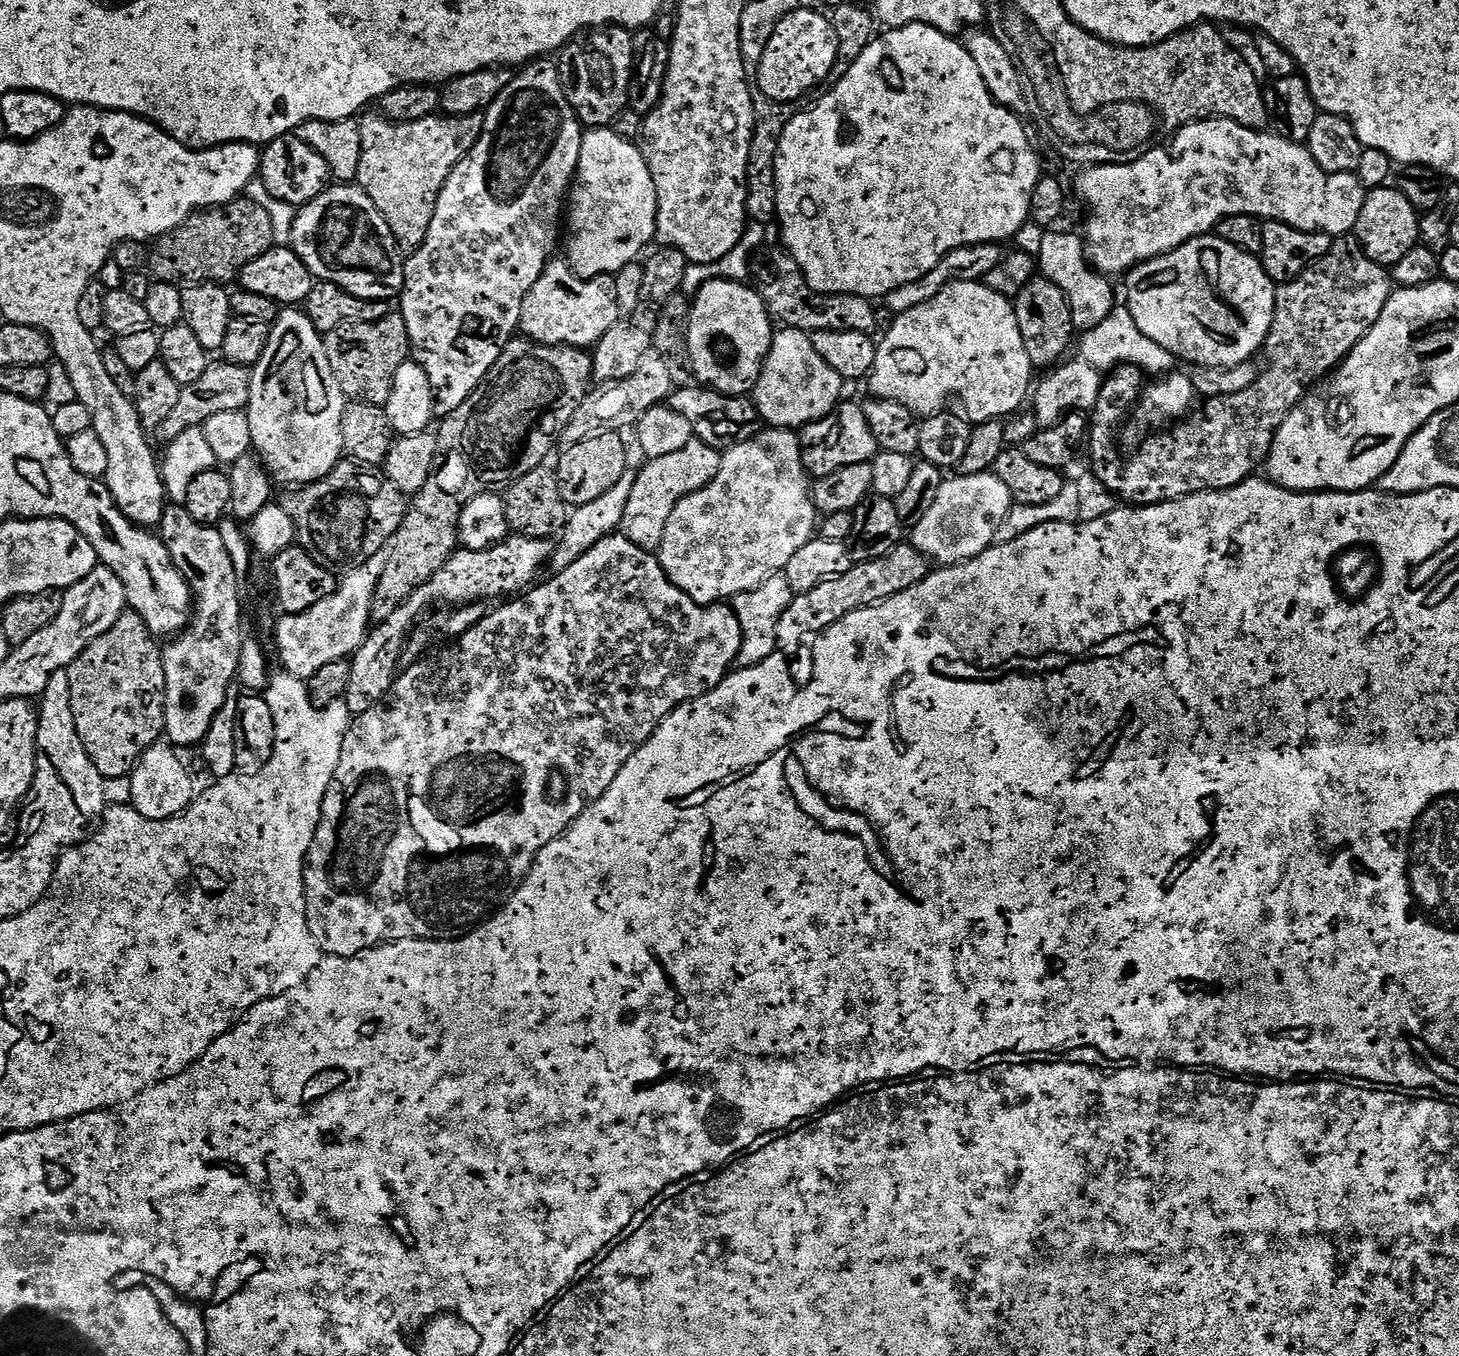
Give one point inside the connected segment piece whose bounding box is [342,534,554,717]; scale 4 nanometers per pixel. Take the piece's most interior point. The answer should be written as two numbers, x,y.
467,576

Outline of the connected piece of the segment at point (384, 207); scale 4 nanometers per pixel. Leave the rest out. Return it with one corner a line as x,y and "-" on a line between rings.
478,112
465,116
437,114
418,118
418,122
393,124
383,115
375,115
365,115
359,121
364,153
362,162
358,166
355,183
368,195
370,202
378,206
401,249
415,250
422,246
426,238
426,230
430,230
430,218
434,218
434,210
444,183
450,178
452,170
458,166
460,159
478,142
484,129
484,117

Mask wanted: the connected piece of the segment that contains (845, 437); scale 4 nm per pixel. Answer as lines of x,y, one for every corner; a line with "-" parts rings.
847,402
837,404
830,415
799,429
798,435
804,469
812,478
834,474
834,470
842,470
846,466
867,464
881,451
880,444
870,428
870,422
859,403
857,405
847,404

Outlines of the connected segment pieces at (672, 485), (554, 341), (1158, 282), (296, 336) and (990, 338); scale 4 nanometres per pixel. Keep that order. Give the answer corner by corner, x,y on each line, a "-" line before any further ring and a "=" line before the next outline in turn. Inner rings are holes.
693,438
682,450
675,454
662,454
662,458
651,458
644,469
635,473
636,481
626,503
625,516
622,523
622,535
640,548
659,549
662,534
666,534
666,522
670,522
670,514
674,506
682,498
702,490
718,474
721,453
=
564,258
549,260
542,278
530,286
530,294
522,302
522,314
520,315
519,331
527,339
536,344
549,344
550,346
570,346
571,348
591,349
606,334
606,330
613,328
622,319
620,312
620,292
616,289
615,275
606,276
580,276
572,265
=
1215,234
1195,236
1173,252
1155,256
1145,264
1137,264
1127,273
1127,280
1126,307
1147,341
1181,356
1189,365
1237,367
1251,361
1263,349
1276,309
1277,285
1253,253
1242,251
1222,237
=
288,306
277,315
268,333
268,345
262,358
251,369
252,385
246,409
250,418
250,438
255,455
277,481
303,486
321,480
334,470
345,455
342,442
342,418
346,397
330,370
324,336
310,322
307,311
=
956,280
930,298
930,302
922,302
922,306
914,306
914,310
901,312
895,319
884,341
879,341
876,361
866,380
866,384
872,387
873,397
896,400
915,412
917,417
927,418
935,412
945,411
947,404
944,403
951,396
957,396
964,403
963,415
973,425
1011,417
1025,407
1034,369
1018,326
1016,305
1009,297
990,290
979,280

